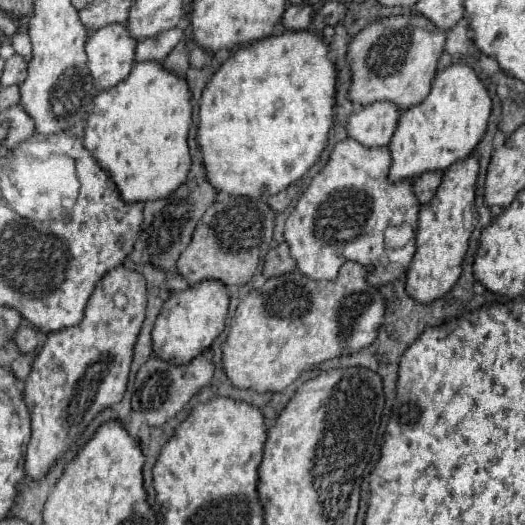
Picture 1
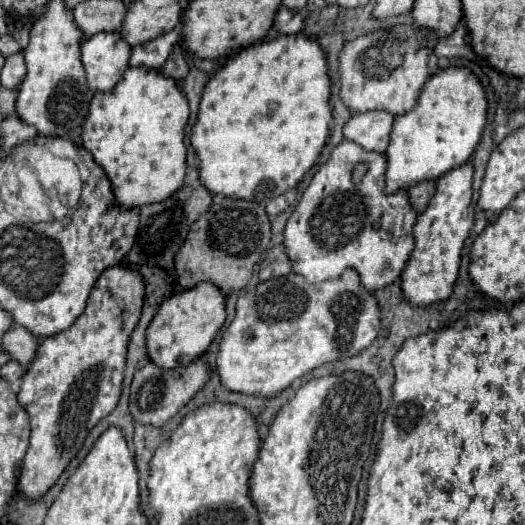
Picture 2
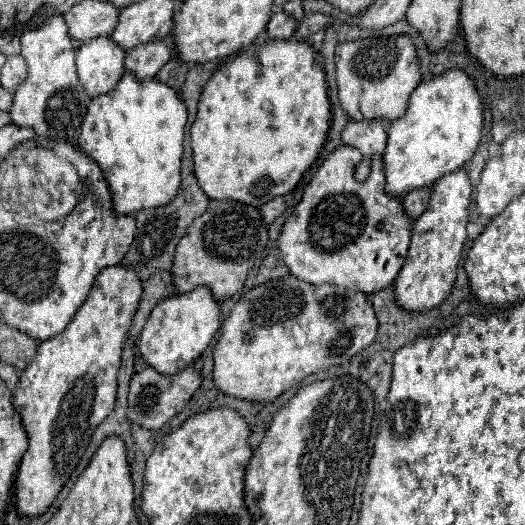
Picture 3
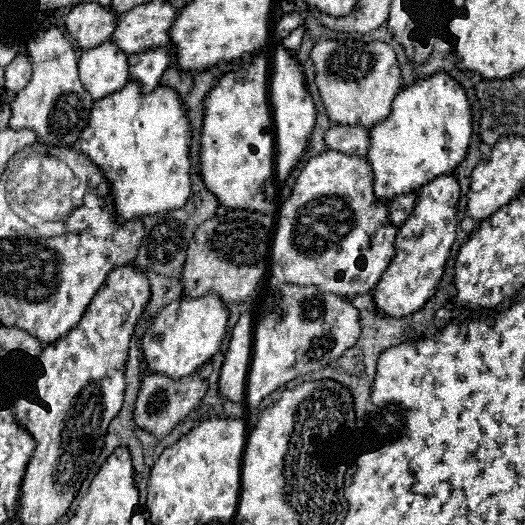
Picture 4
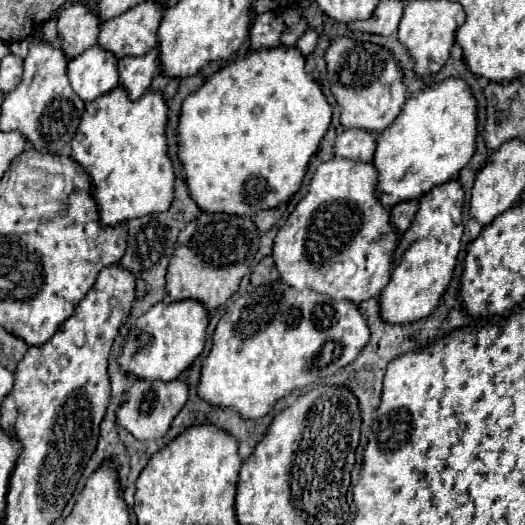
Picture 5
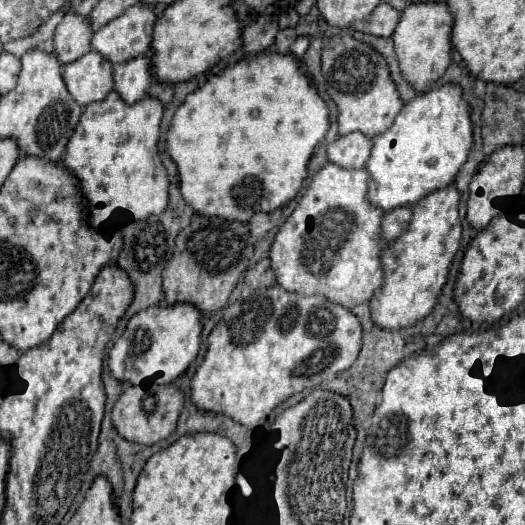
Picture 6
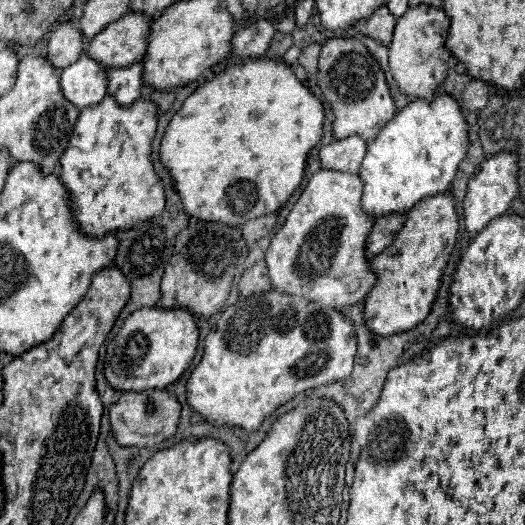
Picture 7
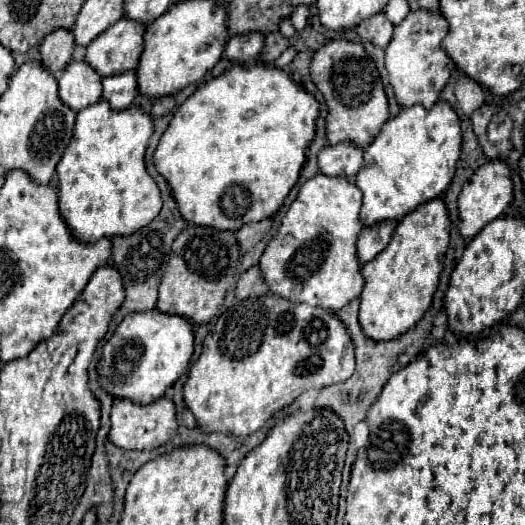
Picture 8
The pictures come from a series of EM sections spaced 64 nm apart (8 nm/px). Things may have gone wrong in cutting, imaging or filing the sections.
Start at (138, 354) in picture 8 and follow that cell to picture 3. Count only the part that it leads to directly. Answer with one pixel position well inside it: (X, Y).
(179, 330)

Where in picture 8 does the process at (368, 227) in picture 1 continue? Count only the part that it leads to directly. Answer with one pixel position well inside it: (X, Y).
(313, 260)

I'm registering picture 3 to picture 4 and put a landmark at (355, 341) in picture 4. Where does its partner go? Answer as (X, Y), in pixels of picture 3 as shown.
(370, 342)

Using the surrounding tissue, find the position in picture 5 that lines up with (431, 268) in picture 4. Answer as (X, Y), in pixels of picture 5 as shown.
(442, 269)

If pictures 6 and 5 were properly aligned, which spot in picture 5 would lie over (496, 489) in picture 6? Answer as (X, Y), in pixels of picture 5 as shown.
(496, 489)

